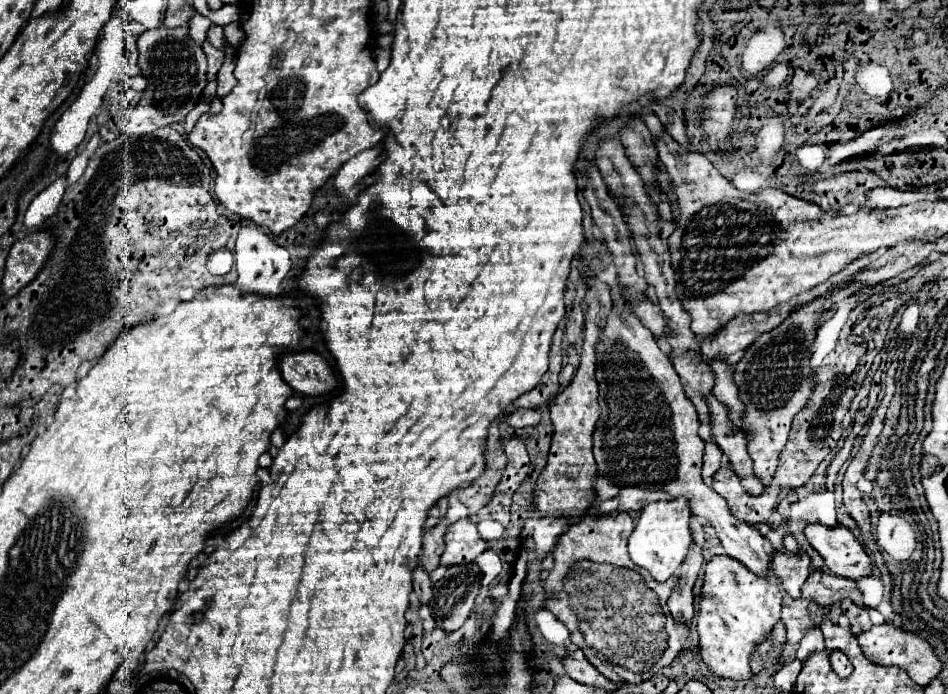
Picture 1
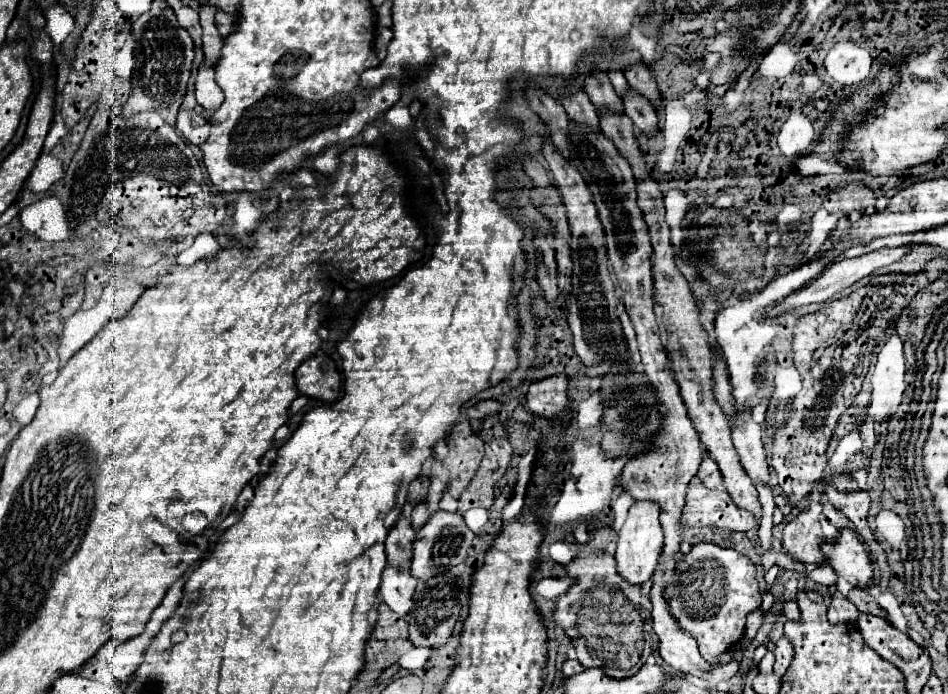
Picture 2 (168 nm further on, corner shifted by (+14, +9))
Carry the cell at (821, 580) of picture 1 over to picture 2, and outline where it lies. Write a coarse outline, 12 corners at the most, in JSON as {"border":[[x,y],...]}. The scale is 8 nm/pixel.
{"border":[[853,588],[847,596],[859,612],[887,618],[885,610],[865,592]]}

